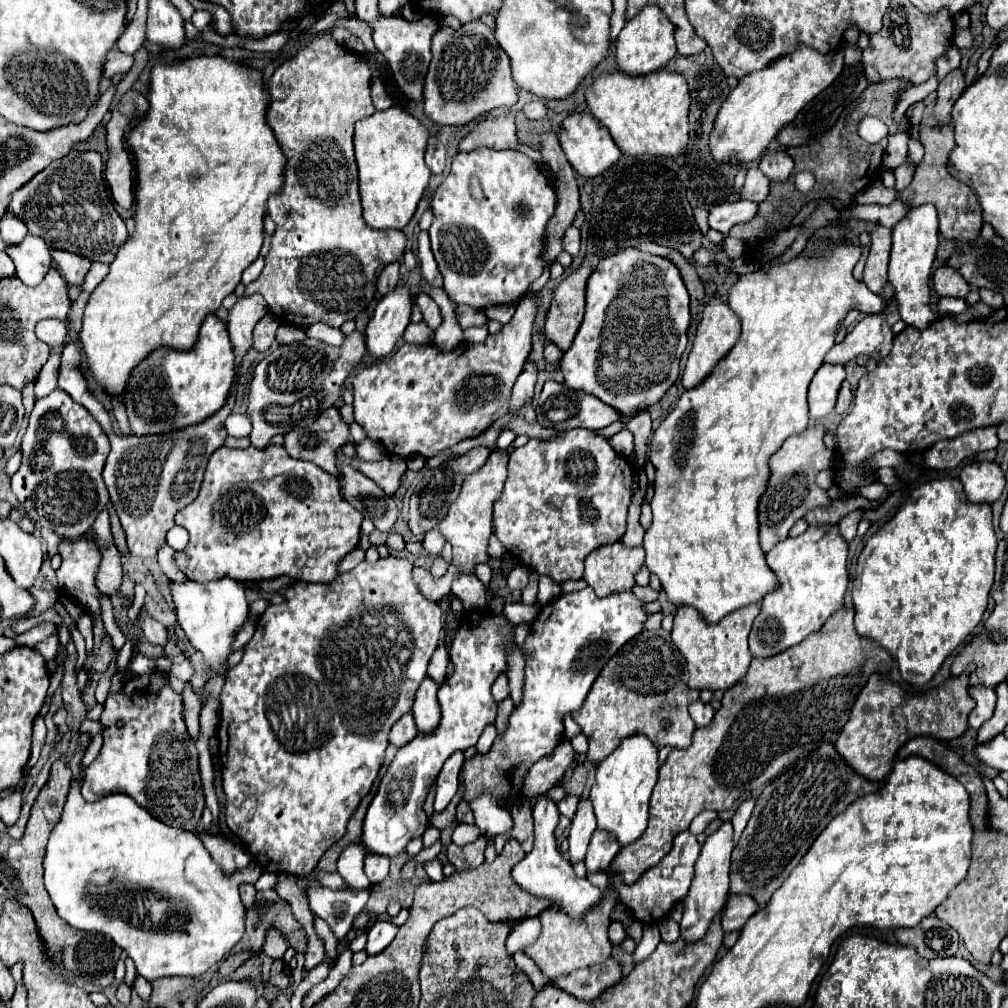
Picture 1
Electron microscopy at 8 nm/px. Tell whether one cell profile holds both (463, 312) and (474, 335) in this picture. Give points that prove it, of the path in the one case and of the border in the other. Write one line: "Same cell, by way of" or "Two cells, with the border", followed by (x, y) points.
Two cells, with the border (464, 330), (468, 329), (469, 327), (488, 327)

